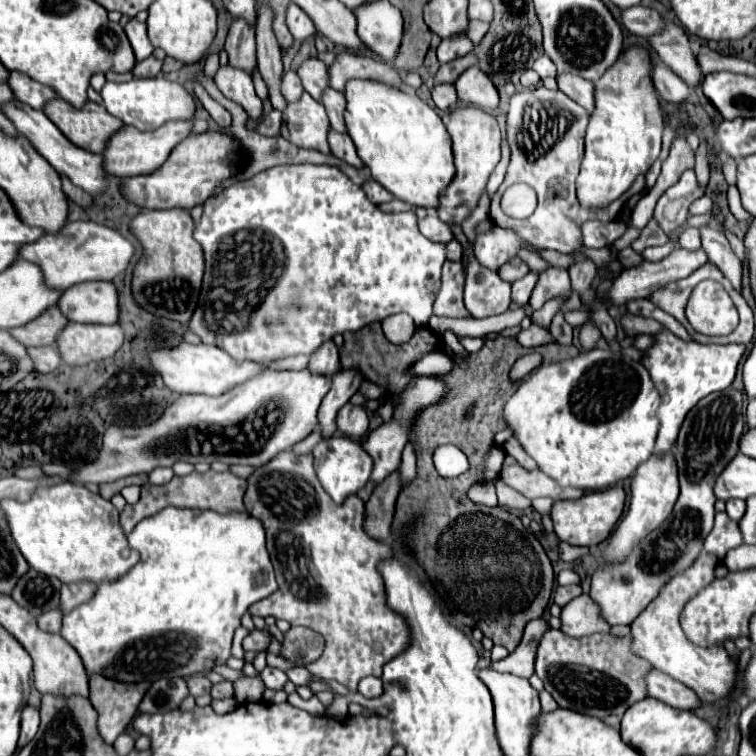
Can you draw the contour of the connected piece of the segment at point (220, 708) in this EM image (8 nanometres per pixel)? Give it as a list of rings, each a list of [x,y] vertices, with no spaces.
[[[231,697],[231,699],[213,699],[211,701],[211,707],[217,711],[217,713],[227,713],[227,711],[233,711],[237,707],[237,701]]]

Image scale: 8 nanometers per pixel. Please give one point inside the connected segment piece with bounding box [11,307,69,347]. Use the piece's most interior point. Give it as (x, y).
(44, 331)

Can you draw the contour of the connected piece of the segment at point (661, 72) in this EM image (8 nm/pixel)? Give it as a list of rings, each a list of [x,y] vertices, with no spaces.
[[[655,65],[653,73],[651,73],[651,81],[653,81],[653,87],[659,91],[659,95],[665,101],[679,103],[679,101],[687,99],[687,95],[689,95],[687,83],[679,75],[675,75],[669,67]]]

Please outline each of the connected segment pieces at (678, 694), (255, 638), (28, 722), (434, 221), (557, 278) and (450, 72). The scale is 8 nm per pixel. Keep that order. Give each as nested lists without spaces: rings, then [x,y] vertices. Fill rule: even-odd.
[[[657,669],[645,673],[645,685],[649,697],[659,699],[675,709],[695,709],[699,705],[697,695],[689,687],[673,681],[669,675],[659,673]]]
[[[251,631],[245,639],[243,639],[243,651],[263,651],[269,647],[269,633],[267,631]]]
[[[25,707],[21,713],[21,735],[19,735],[19,749],[25,747],[37,733],[39,727],[39,711],[35,707]]]
[[[431,209],[427,213],[425,219],[417,219],[417,225],[419,225],[419,231],[431,239],[431,241],[439,241],[439,243],[449,243],[453,239],[453,233],[451,233],[451,227],[443,221],[437,219],[437,213]]]
[[[549,265],[545,271],[539,273],[539,281],[533,289],[533,295],[529,299],[529,305],[533,309],[541,309],[545,301],[563,295],[567,297],[571,289],[571,281],[569,281],[569,273],[565,267],[557,267],[557,265]]]
[[[469,53],[469,55],[465,55],[465,57],[459,57],[459,59],[451,61],[451,63],[441,65],[439,71],[435,73],[435,85],[441,85],[441,83],[455,83],[457,77],[459,77],[465,69],[469,69],[469,67],[473,67],[473,65],[475,65],[473,53]]]

